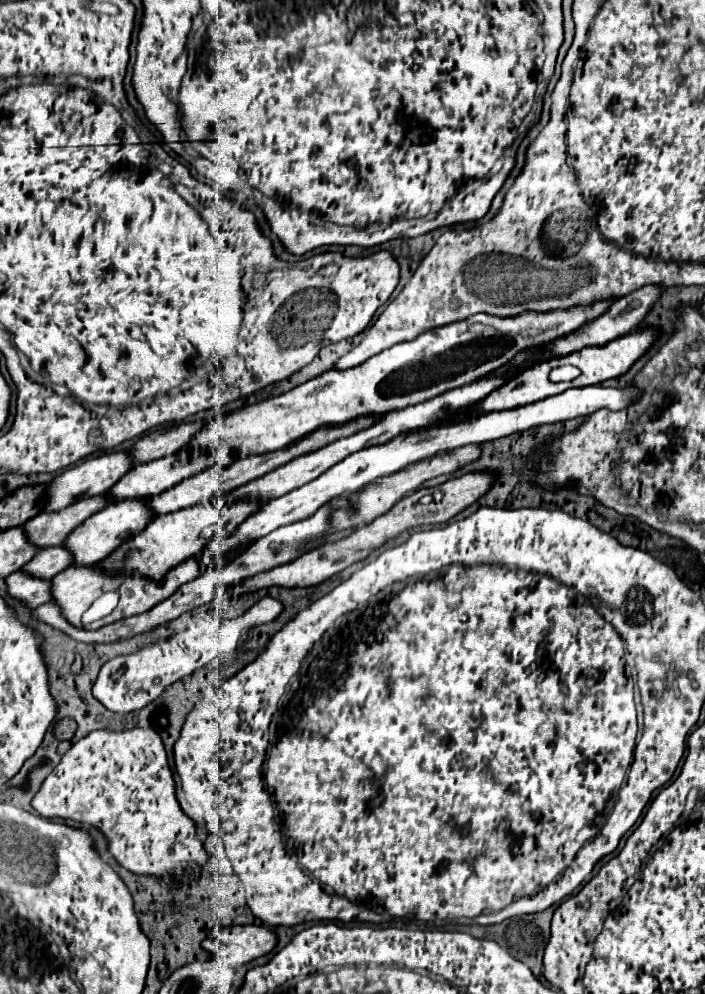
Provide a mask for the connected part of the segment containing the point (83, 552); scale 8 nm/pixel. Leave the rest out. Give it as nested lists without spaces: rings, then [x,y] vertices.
[[[132,500],[132,502],[118,502],[118,504],[108,504],[100,512],[92,514],[84,524],[76,526],[76,530],[70,532],[70,536],[64,540],[64,546],[72,552],[72,566],[92,566],[100,562],[100,558],[106,558],[132,534],[140,532],[152,518],[154,514],[146,506],[148,500]]]

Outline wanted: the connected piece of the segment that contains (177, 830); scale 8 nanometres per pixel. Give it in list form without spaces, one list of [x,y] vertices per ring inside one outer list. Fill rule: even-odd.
[[[132,728],[124,732],[96,730],[76,742],[76,746],[72,746],[62,756],[60,764],[52,770],[40,792],[34,796],[32,806],[44,818],[66,818],[100,828],[108,838],[108,846],[114,858],[134,874],[172,874],[184,882],[190,882],[192,876],[184,874],[196,872],[196,868],[208,860],[208,854],[202,842],[196,838],[194,822],[182,812],[176,800],[174,781],[178,784],[181,780],[178,773],[173,773],[172,778],[170,768],[175,770],[173,746],[172,752],[164,750],[160,736],[152,728]]]

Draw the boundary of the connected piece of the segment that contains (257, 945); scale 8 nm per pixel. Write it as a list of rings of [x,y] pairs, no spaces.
[[[228,926],[210,932],[202,948],[230,966],[248,964],[276,946],[276,934],[268,926]]]

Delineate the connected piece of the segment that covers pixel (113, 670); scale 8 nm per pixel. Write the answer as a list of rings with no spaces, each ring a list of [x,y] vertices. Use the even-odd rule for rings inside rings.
[[[270,596],[262,598],[258,604],[254,604],[244,616],[224,622],[224,620],[208,620],[206,616],[202,616],[202,608],[193,612],[189,626],[199,621],[196,626],[174,634],[170,640],[158,642],[158,644],[150,644],[134,654],[128,656],[118,656],[110,662],[106,662],[94,682],[94,698],[98,702],[102,702],[110,712],[120,712],[120,714],[128,714],[134,710],[144,708],[146,704],[154,702],[168,686],[172,686],[174,682],[190,676],[192,672],[196,672],[198,668],[206,666],[210,660],[214,660],[216,656],[224,656],[224,654],[234,654],[236,652],[236,644],[240,638],[242,630],[248,630],[252,626],[260,626],[264,622],[272,622],[278,614],[282,612],[282,604]]]

